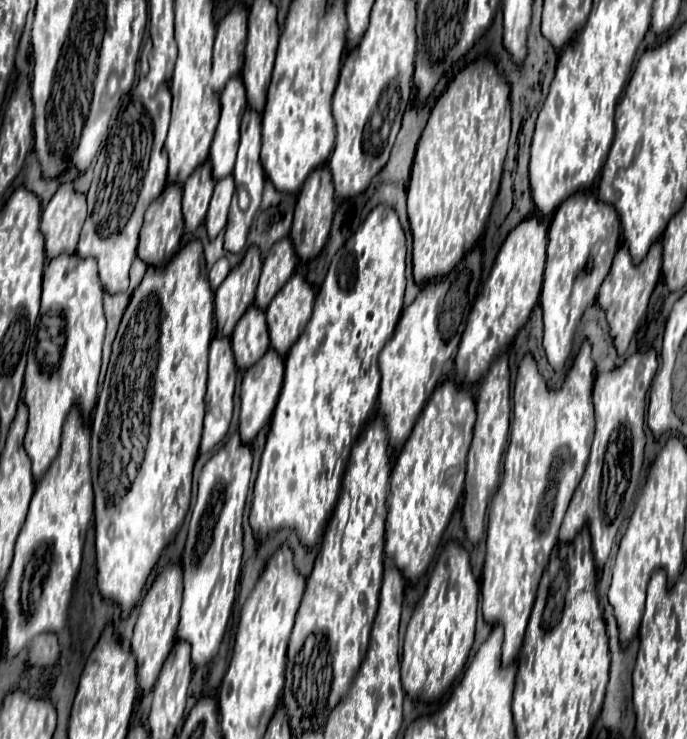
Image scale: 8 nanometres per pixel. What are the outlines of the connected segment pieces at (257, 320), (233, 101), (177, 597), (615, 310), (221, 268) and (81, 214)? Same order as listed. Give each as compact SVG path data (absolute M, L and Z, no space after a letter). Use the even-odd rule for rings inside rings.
M250 306L248 312L236 324L230 342L236 366L240 370L248 370L248 366L254 366L270 348L264 312L258 310L256 306Z
M240 76L230 78L220 96L222 114L220 124L216 128L210 162L212 162L212 178L220 180L232 174L232 166L236 162L236 150L240 144L240 122L246 110L246 90Z
M170 564L164 568L158 578L154 580L152 588L144 596L140 604L140 614L138 622L134 628L134 638L132 638L132 654L138 664L138 686L142 692L150 692L152 686L156 684L156 678L176 642L176 628L180 620L180 604L182 604L182 566L180 564Z
M656 242L650 248L648 256L640 264L632 262L626 246L620 246L620 250L616 252L612 270L610 270L608 278L604 280L604 284L600 288L598 306L606 312L606 320L608 320L608 326L610 326L610 336L612 336L614 346L616 346L620 356L628 350L628 344L630 344L632 336L636 334L636 328L638 328L642 316L648 310L650 296L652 296L654 286L660 278L660 266L662 266L662 244L660 242Z
M220 258L220 260L212 266L212 270L210 270L210 274L208 274L208 280L210 280L212 290L218 290L218 286L224 282L224 278L228 276L228 272L230 272L228 260L226 260L226 258Z
M62 184L42 212L40 230L46 238L46 258L76 254L82 224L88 216L86 196L74 192L72 184Z

